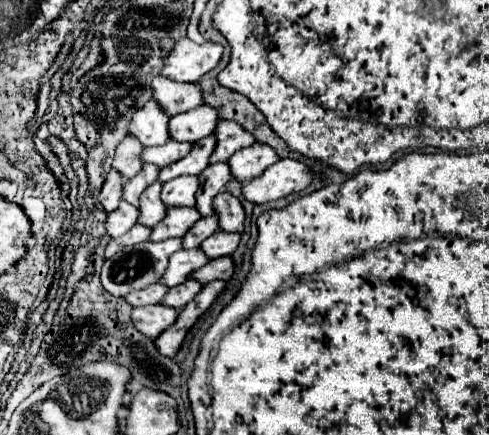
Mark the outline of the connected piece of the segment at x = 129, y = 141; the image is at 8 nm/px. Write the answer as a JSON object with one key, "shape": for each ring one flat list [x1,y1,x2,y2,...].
{"shape":[[127,135,127,137,121,141,121,145,117,147,113,167,119,169,121,175,127,177,127,179,135,177,135,175,143,169,141,151,143,151,141,141,139,141,137,137,133,137,133,135]]}

